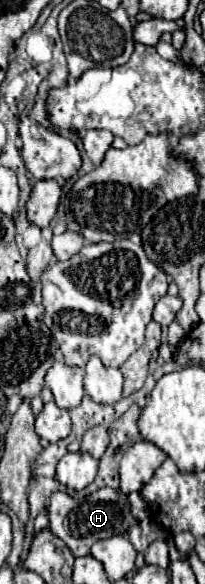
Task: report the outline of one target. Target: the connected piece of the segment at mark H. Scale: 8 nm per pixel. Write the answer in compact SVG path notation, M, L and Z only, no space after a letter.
M102 487L90 495L72 493L72 491L56 491L50 497L48 517L50 517L52 533L70 547L74 557L90 555L90 549L96 541L128 533L130 527L136 525L128 497L124 497L120 491L112 487Z

